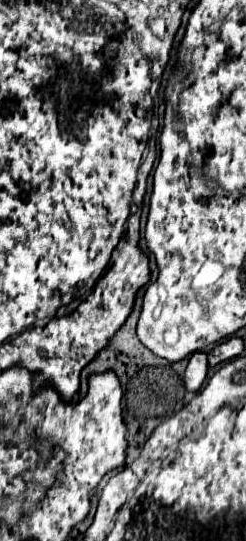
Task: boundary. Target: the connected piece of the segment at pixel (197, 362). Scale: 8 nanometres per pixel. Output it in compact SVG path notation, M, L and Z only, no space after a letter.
M196 351L192 357L190 357L190 363L188 363L188 369L186 369L186 375L184 375L184 383L186 383L186 389L188 391L198 391L204 383L208 375L208 355L202 353L202 351Z

